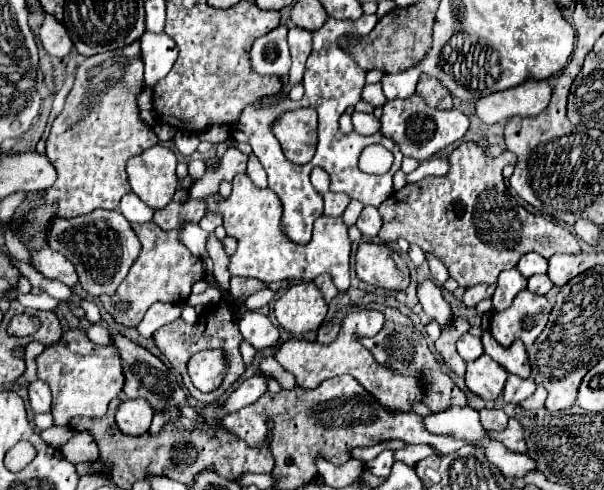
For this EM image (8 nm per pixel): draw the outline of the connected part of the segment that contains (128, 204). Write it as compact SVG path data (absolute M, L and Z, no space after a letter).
M128 192L128 194L122 198L118 210L120 210L120 212L126 216L126 220L130 220L132 224L134 224L134 222L136 222L136 224L146 224L146 222L150 222L152 216L154 216L154 210L148 208L134 192Z

